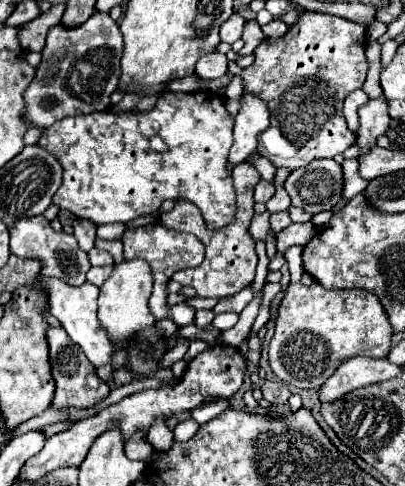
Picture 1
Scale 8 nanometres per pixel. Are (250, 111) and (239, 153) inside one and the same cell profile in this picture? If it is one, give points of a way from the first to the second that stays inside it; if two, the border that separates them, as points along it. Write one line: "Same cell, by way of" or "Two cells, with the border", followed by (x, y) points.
Same cell, by way of (250, 134)

